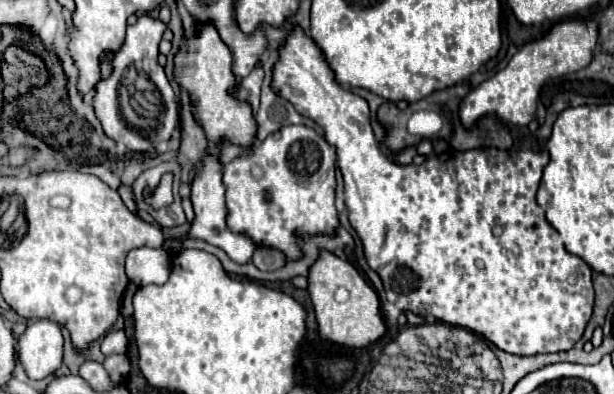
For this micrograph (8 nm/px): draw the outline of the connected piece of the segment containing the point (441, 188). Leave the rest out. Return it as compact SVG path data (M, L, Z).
M295 29L289 33L285 47L279 49L279 63L275 65L273 71L273 87L279 91L281 97L291 101L295 109L305 115L315 119L321 129L325 131L325 139L337 149L337 163L341 169L341 175L345 179L345 205L347 205L347 215L349 223L355 229L357 237L361 239L363 245L363 255L373 271L379 273L383 287L387 293L399 293L395 305L401 311L413 311L427 321L443 321L455 327L465 327L477 335L483 335L487 341L491 341L497 349L513 355L537 355L537 353L557 353L557 351L567 351L571 349L583 335L587 321L591 319L593 313L595 292L591 283L591 269L587 263L575 255L569 255L563 247L563 243L557 239L557 233L549 223L545 223L545 213L535 201L535 193L541 181L541 173L545 163L549 161L549 155L545 151L501 151L497 147L481 147L481 149L471 149L471 151L447 151L447 155L429 155L425 163L421 165L399 165L391 159L385 157L381 151L375 133L369 123L369 107L367 101L353 95L351 91L345 91L335 79L331 69L327 67L321 51L317 45L307 37L301 29Z

